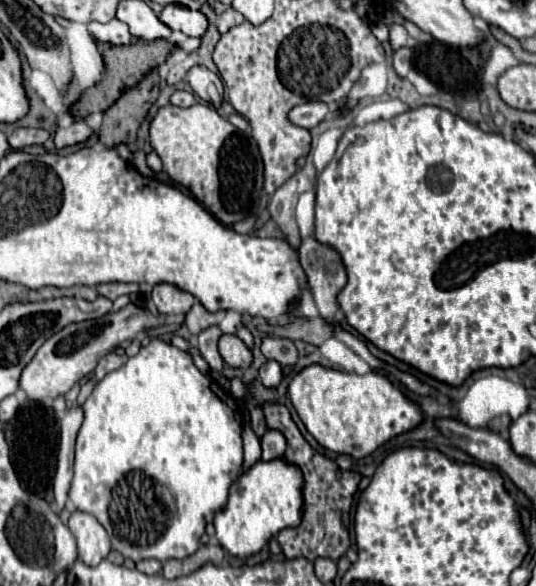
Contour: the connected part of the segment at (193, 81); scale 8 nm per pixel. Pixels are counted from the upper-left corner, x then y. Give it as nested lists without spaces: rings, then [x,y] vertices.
[[[192,67],[186,75],[190,87],[194,89],[194,93],[204,99],[206,103],[212,103],[216,109],[222,105],[224,101],[224,85],[220,81],[220,77],[212,71],[208,71],[206,67]]]

